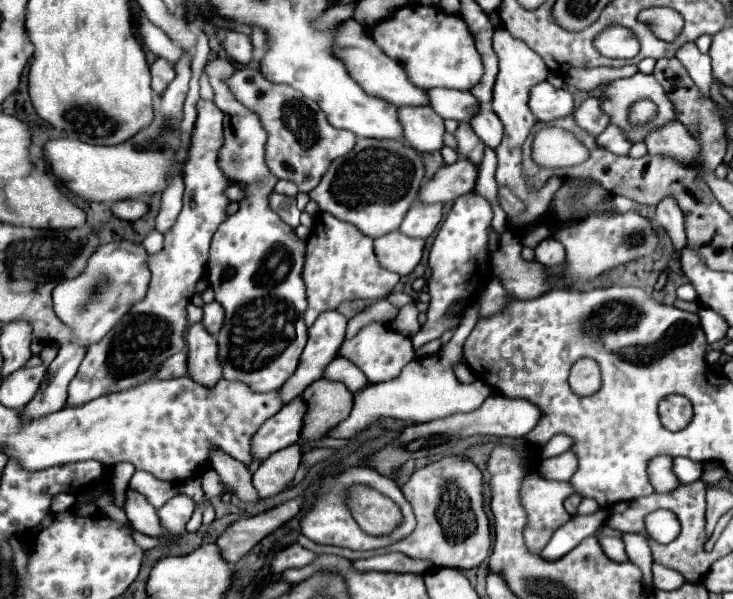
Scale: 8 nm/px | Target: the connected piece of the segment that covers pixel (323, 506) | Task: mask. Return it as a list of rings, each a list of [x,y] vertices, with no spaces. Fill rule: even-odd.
[[[355,467],[351,470],[345,470],[343,474],[339,474],[337,478],[333,480],[325,480],[323,486],[321,486],[321,494],[315,502],[315,506],[301,518],[301,532],[309,538],[309,540],[315,540],[319,544],[331,544],[331,546],[343,546],[343,548],[351,548],[351,550],[371,550],[371,548],[383,548],[383,546],[389,546],[389,544],[395,544],[397,540],[403,540],[405,536],[409,536],[413,530],[415,530],[415,516],[413,516],[413,509],[411,504],[405,500],[401,489],[397,487],[397,484],[379,475],[376,471],[368,467]],[[359,484],[365,484],[365,486],[371,486],[375,490],[381,492],[385,496],[388,496],[391,500],[395,500],[403,512],[403,518],[405,522],[393,530],[389,536],[369,536],[365,534],[359,524],[353,520],[351,512],[349,512],[349,506],[347,506],[347,496],[349,496],[349,488],[351,486],[359,486]]]

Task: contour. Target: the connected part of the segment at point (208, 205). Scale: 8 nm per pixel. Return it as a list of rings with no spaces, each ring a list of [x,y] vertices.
[[[199,100],[197,102],[197,122],[195,122],[195,130],[191,136],[191,148],[189,148],[189,156],[187,156],[187,162],[183,168],[183,176],[185,176],[183,178],[185,180],[183,210],[181,210],[175,226],[165,234],[165,248],[159,254],[149,256],[151,282],[149,282],[147,296],[141,302],[133,304],[133,308],[121,318],[121,322],[113,330],[107,332],[107,336],[103,340],[89,346],[87,356],[83,358],[77,376],[69,384],[67,406],[81,406],[81,404],[87,404],[89,400],[103,396],[103,394],[121,392],[121,390],[129,390],[133,386],[139,386],[139,384],[155,378],[159,366],[169,356],[173,356],[185,348],[183,332],[187,328],[187,304],[191,302],[191,298],[195,294],[195,286],[197,286],[199,278],[203,278],[207,274],[205,266],[207,266],[207,252],[209,252],[211,238],[213,238],[215,230],[219,228],[219,224],[227,220],[229,198],[225,196],[225,190],[233,182],[223,174],[223,170],[217,164],[221,146],[223,146],[223,112],[213,102]]]

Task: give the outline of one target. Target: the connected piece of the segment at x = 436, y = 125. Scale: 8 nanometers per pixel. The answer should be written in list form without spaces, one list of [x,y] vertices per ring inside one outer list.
[[[399,108],[405,140],[417,152],[435,152],[445,146],[443,118],[433,108]]]

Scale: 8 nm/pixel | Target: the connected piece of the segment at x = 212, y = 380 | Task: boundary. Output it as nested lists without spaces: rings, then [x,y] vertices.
[[[201,322],[187,330],[187,350],[189,350],[189,376],[197,378],[199,384],[211,388],[221,378],[221,362],[217,358],[217,340],[209,336]]]

